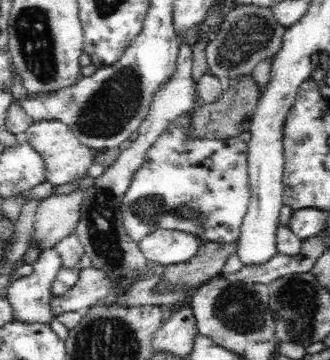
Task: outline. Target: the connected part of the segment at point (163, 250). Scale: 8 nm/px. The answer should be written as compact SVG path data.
M159 228L143 237L137 245L148 261L166 267L189 261L202 245L199 236L185 230Z

